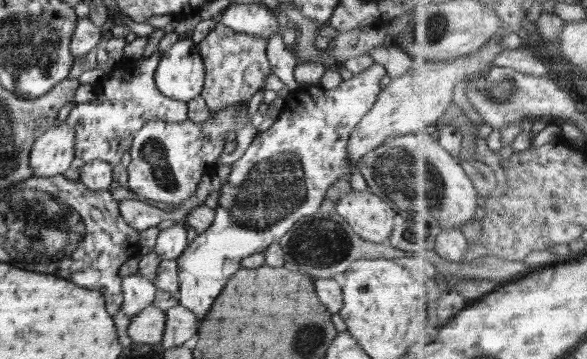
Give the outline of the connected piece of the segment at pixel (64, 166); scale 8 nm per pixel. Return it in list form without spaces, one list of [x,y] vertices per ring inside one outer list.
[[[66,120],[52,126],[32,145],[29,162],[34,176],[52,178],[64,174],[75,158],[76,132]]]

